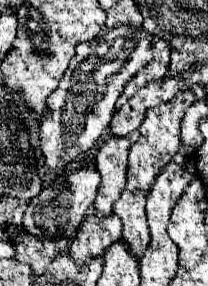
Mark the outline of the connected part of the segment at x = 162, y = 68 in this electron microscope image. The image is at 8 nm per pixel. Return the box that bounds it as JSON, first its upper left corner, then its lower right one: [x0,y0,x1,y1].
[118,39,170,107]

